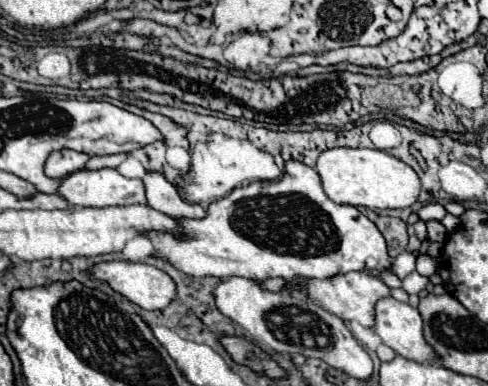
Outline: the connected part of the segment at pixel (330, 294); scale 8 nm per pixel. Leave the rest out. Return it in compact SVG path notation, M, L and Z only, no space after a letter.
M347 272L347 274L335 274L335 278L291 278L289 284L283 288L287 294L305 294L311 302L317 306L323 306L327 312L339 316L341 320L357 320L361 326L373 326L375 318L375 302L383 296L389 296L389 288L377 278L363 272Z

